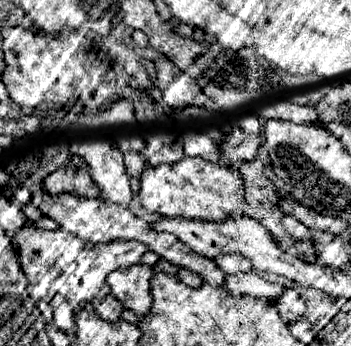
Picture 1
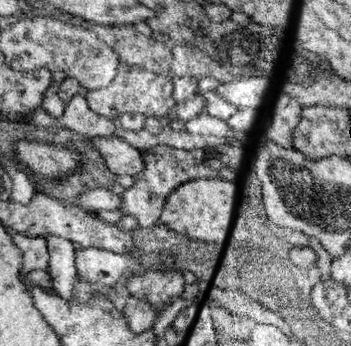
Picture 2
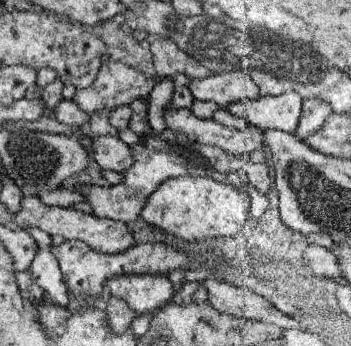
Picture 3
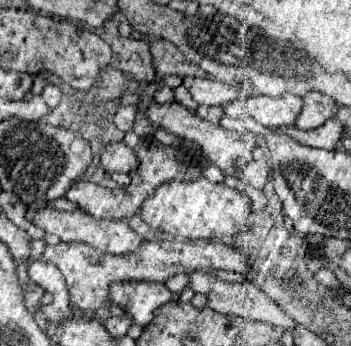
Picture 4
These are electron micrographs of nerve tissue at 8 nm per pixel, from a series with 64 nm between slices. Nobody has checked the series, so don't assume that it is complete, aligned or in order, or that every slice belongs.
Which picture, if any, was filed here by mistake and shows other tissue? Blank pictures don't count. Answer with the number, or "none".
none

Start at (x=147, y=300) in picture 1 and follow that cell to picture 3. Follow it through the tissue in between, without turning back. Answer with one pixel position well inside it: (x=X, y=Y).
(x=145, y=294)

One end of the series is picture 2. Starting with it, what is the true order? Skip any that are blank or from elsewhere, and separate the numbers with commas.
2, 3, 4, 1

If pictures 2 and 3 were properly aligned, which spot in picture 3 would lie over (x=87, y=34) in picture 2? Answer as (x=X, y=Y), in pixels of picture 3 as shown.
(x=73, y=31)

